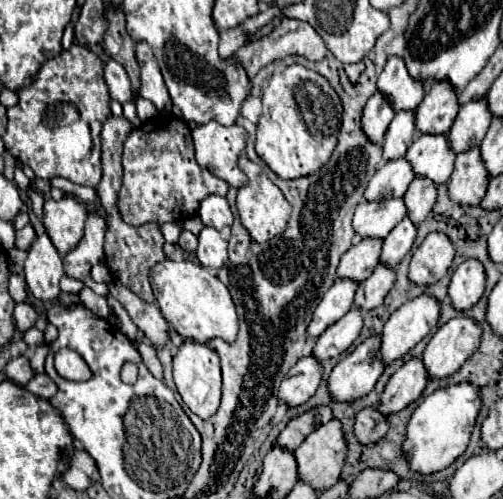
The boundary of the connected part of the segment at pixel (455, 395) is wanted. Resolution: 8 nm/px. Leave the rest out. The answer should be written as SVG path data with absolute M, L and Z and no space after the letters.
M457 384L457 386L441 388L441 390L435 390L431 396L427 396L417 406L417 410L413 412L407 424L403 456L407 458L409 468L413 472L429 476L451 466L465 452L469 444L469 436L471 436L475 418L479 414L479 406L481 406L481 400L473 384Z

